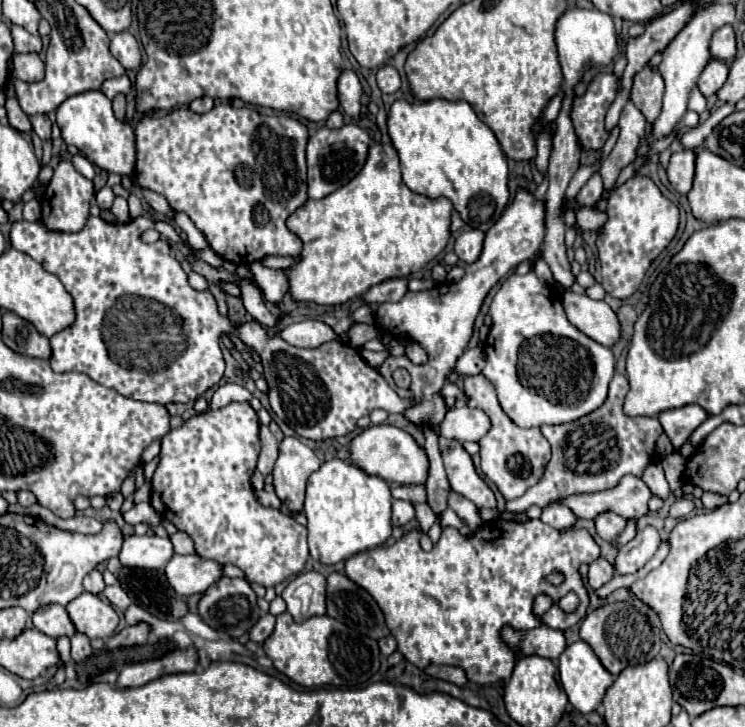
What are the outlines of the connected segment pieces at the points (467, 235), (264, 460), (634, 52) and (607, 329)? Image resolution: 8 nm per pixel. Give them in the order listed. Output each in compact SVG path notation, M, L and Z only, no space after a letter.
M467 230L455 240L455 254L459 260L471 264L479 258L483 248L483 232L481 230Z
M261 426L261 456L259 456L259 464L257 470L267 476L273 470L273 464L277 460L277 452L279 452L279 442L275 440L275 436L269 432L267 426Z
M681 2L679 6L671 8L669 12L665 12L665 14L661 14L661 16L653 18L653 20L645 26L645 32L643 32L641 36L627 38L627 44L625 44L627 66L625 66L625 72L623 72L623 78L621 78L621 90L619 90L619 94L617 94L615 102L611 104L611 108L609 108L609 112L607 112L607 118L605 118L605 126L607 126L607 130L613 130L613 126L619 122L619 114L621 114L623 106L629 102L631 86L633 86L633 76L645 68L645 64L649 62L649 58L651 58L653 54L661 52L661 50L663 50L663 48L675 38L675 34L687 24L687 20L691 18L691 14L693 14L693 4L691 4L691 2Z
M565 290L561 302L567 320L589 338L603 346L613 346L619 340L619 322L611 306L603 300L593 300L587 294L575 294Z

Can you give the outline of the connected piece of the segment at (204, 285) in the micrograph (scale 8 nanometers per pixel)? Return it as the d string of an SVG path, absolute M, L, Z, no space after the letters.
M186 259L182 264L182 268L187 273L189 284L194 289L198 291L204 291L209 288L209 283L206 281L206 279L203 276L195 273Z

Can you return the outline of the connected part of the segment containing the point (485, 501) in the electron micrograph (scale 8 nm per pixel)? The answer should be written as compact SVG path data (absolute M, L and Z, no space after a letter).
M439 434L439 450L443 456L443 464L445 464L445 472L447 472L451 490L455 490L461 496L469 498L471 502L475 502L475 506L479 510L497 508L493 490L477 474L473 460L467 454L467 450L463 448L463 444L457 440L441 438L441 434Z

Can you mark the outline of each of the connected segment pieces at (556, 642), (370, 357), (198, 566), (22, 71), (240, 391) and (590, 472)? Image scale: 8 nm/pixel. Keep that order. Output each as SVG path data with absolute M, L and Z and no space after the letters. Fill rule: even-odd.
M503 626L501 638L511 652L517 656L543 656L549 660L557 660L565 650L565 636L559 630L549 626L539 626L533 630L513 630L511 626Z
M362 348L360 350L360 354L363 359L367 362L367 364L374 368L380 367L386 360L386 358L388 358L390 355L386 348L381 352L372 352ZM385 352L387 352L387 354L385 354Z
M175 554L167 566L165 566L165 576L171 584L171 588L177 592L177 596L189 596L189 594L201 594L205 592L215 580L221 578L221 564L213 560L203 560L201 556L181 556Z
M13 54L13 58L9 60L9 72L11 78L23 82L39 82L45 74L45 68L37 54Z
M223 384L215 390L213 394L213 400L211 400L211 408L217 410L217 408L223 408L231 402L249 402L253 396L247 388L239 386L239 384Z
M615 374L609 384L609 396L601 408L567 424L541 426L541 434L551 444L551 460L543 478L533 488L529 488L521 498L507 502L509 512L525 512L533 504L545 508L573 494L589 494L613 488L625 474L643 474L645 466L655 460L655 440L663 428L657 418L629 418L623 414L623 400L627 390L627 378L623 374Z

